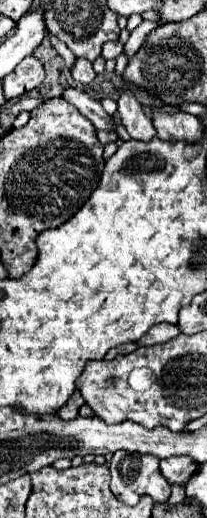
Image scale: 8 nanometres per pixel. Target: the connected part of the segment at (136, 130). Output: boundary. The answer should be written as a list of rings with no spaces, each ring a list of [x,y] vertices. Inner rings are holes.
[[[125,90],[121,94],[121,98],[117,100],[117,104],[119,104],[121,124],[127,128],[131,138],[135,138],[135,140],[151,140],[157,134],[155,126],[145,116],[143,106],[133,98],[131,90]]]

